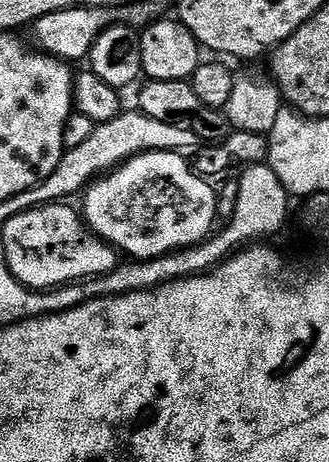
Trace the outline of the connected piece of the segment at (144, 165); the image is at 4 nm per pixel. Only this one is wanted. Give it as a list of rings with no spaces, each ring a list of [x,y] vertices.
[[[175,150],[141,153],[132,157],[120,173],[91,188],[87,205],[89,221],[100,234],[119,242],[125,256],[148,260],[164,257],[182,249],[195,248],[211,236],[212,227],[218,221],[219,194],[215,186],[212,187],[209,180],[196,173],[183,157]]]

